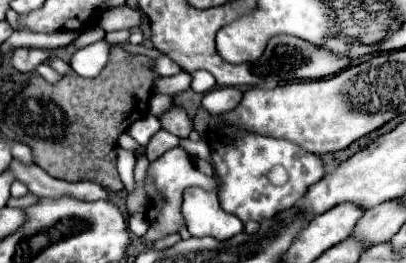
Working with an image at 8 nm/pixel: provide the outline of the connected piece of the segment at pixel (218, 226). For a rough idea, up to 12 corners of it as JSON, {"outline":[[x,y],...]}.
{"outline":[[184,192],[182,214],[192,236],[228,240],[244,230],[220,208],[216,192]]}

